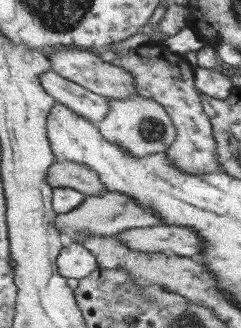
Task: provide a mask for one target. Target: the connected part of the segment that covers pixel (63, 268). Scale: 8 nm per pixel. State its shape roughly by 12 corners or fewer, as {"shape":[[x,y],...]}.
{"shape":[[79,242],[58,258],[61,275],[82,280],[98,267],[97,256]]}

